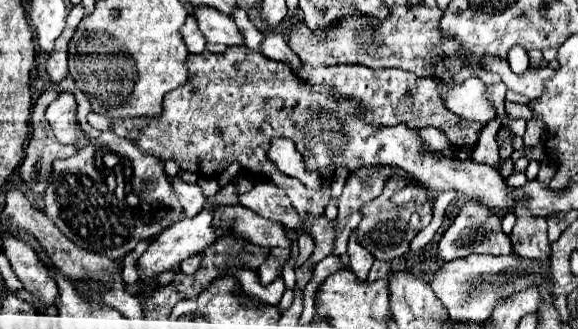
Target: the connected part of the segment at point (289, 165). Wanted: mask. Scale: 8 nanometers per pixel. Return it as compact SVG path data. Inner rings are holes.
M274 138L272 144L270 144L270 150L268 150L268 158L278 166L280 172L302 180L310 188L318 188L320 186L320 174L312 172L312 170L306 170L304 160L296 152L292 140L288 140L288 138Z

